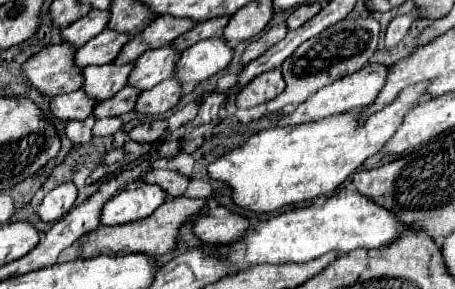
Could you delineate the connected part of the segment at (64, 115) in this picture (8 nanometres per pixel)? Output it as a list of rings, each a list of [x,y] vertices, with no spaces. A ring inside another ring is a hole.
[[[84,89],[66,93],[66,95],[56,95],[50,99],[50,109],[52,115],[62,119],[62,121],[70,121],[70,119],[86,119],[88,115],[92,115],[92,107],[96,107],[96,99],[84,95]]]

